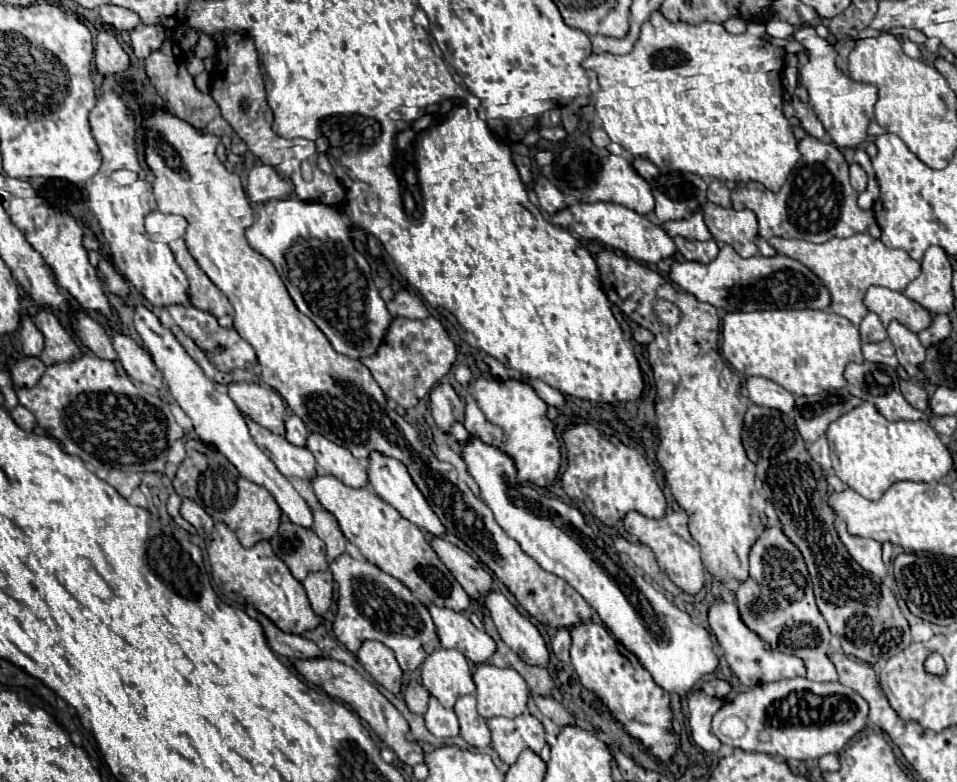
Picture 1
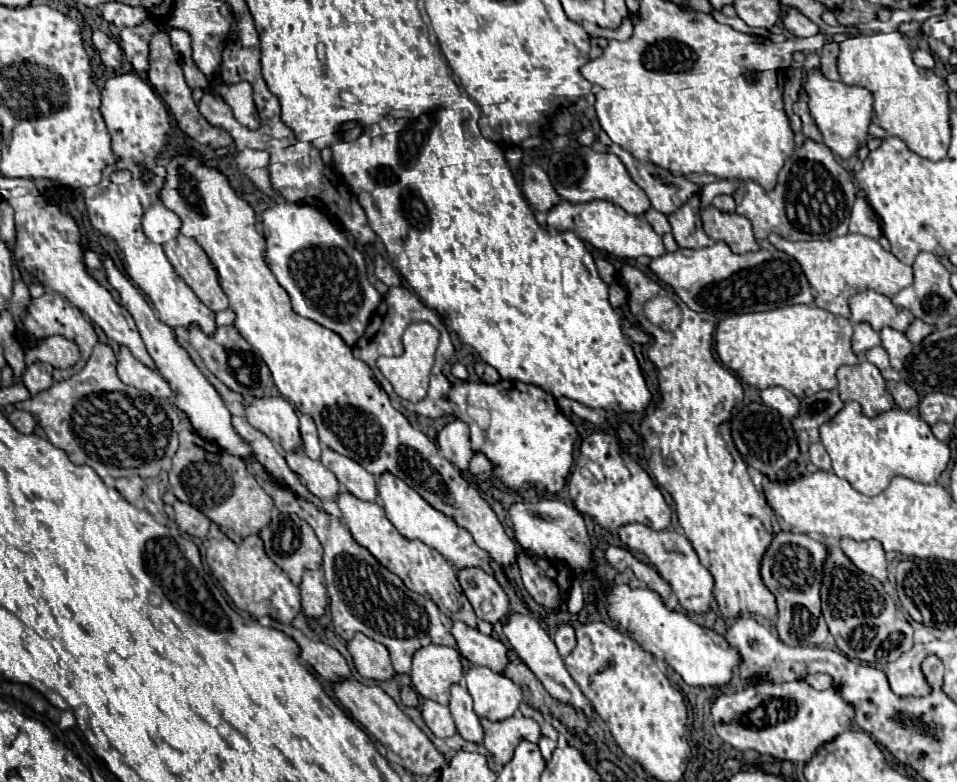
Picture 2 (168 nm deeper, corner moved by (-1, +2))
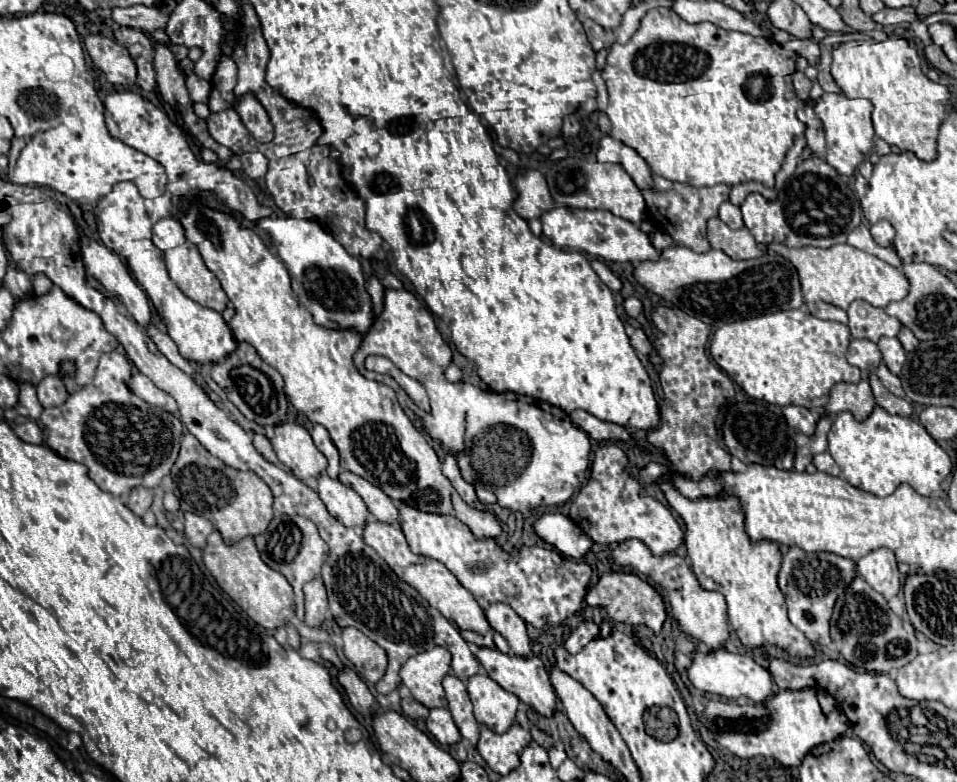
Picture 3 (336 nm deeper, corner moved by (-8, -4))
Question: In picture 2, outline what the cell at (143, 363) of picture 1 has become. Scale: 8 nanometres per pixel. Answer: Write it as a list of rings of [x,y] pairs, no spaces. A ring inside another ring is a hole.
[[[124,346],[120,348],[120,354],[118,354],[118,376],[124,384],[144,390],[150,396],[156,396],[156,398],[170,398],[172,396],[170,384],[158,372],[140,364],[130,354],[130,350]]]

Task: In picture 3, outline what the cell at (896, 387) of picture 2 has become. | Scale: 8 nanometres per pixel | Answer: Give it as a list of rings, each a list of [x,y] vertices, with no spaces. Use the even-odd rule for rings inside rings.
[[[869,374],[869,380],[871,380],[875,400],[881,408],[885,408],[889,414],[899,414],[899,416],[911,416],[913,414],[913,404],[909,400],[897,398],[889,390],[885,390],[885,386],[879,382],[879,378],[875,374]]]

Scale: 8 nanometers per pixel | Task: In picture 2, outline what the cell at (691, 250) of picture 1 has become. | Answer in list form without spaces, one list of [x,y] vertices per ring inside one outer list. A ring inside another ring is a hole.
[[[698,188],[698,192],[692,194],[688,202],[682,204],[676,212],[668,214],[668,222],[672,226],[674,240],[678,242],[680,248],[704,248],[704,246],[714,244],[702,230],[700,192],[702,188]]]

